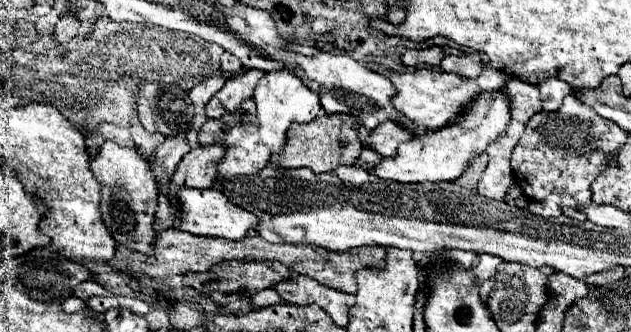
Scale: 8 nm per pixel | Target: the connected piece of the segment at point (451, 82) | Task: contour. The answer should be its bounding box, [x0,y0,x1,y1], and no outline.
[384,68,504,130]

